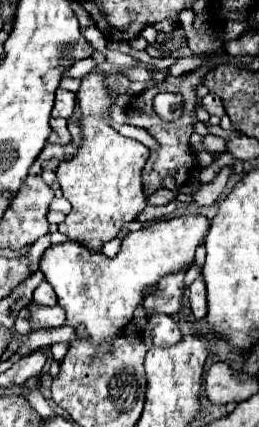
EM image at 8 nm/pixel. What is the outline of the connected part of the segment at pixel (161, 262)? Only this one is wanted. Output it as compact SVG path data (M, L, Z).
M202 215L178 217L150 223L140 231L132 231L122 239L120 251L114 257L86 251L76 241L50 245L40 259L40 271L52 283L58 303L66 309L66 325L86 325L90 343L104 343L122 333L132 321L134 309L144 299L146 285L158 283L160 277L176 273L194 263L194 251L202 243L210 221Z

